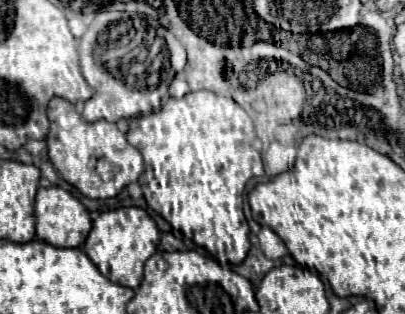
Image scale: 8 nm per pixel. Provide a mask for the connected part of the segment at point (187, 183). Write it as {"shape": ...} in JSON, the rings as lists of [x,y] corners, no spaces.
{"shape":[[[207,90],[189,92],[181,100],[169,98],[155,114],[135,118],[127,132],[127,140],[141,150],[145,160],[145,172],[139,184],[147,206],[163,216],[173,230],[179,230],[185,238],[203,246],[211,256],[217,256],[213,248],[219,244],[227,262],[239,266],[251,250],[249,226],[243,216],[243,190],[251,178],[263,176],[261,154],[253,148],[255,128],[249,114],[233,98],[217,96]]]}

